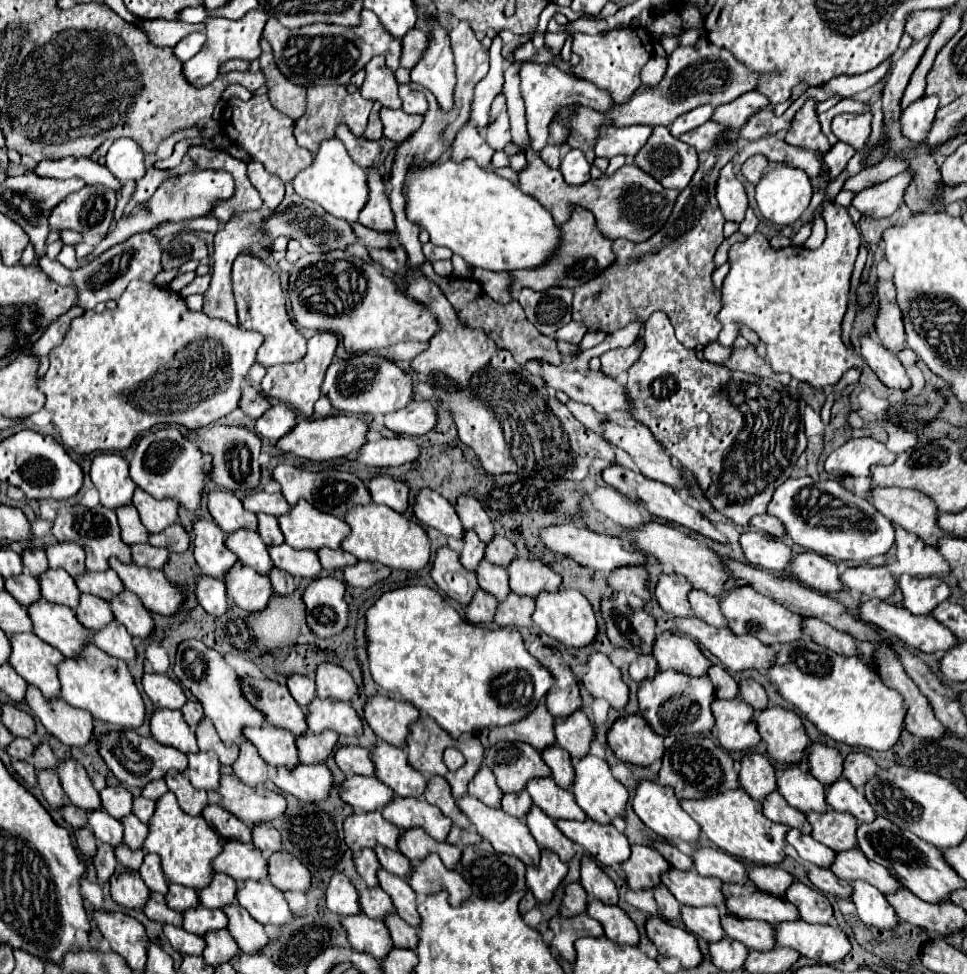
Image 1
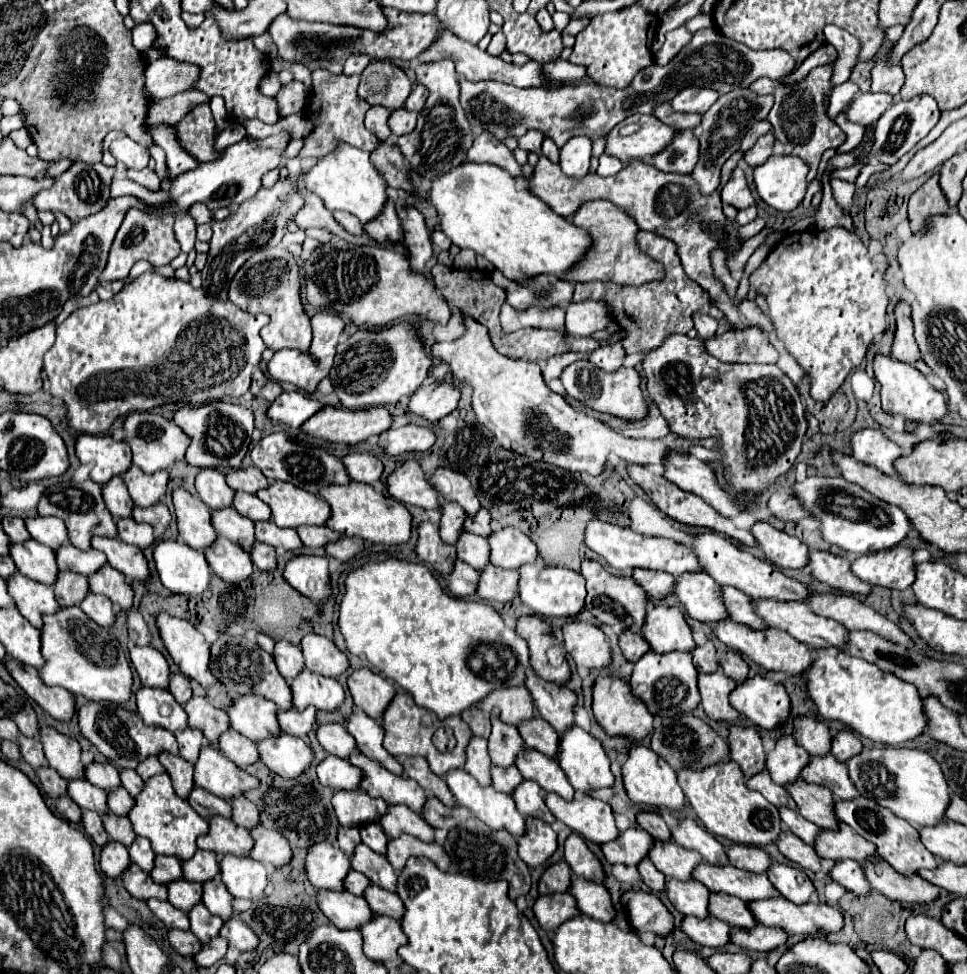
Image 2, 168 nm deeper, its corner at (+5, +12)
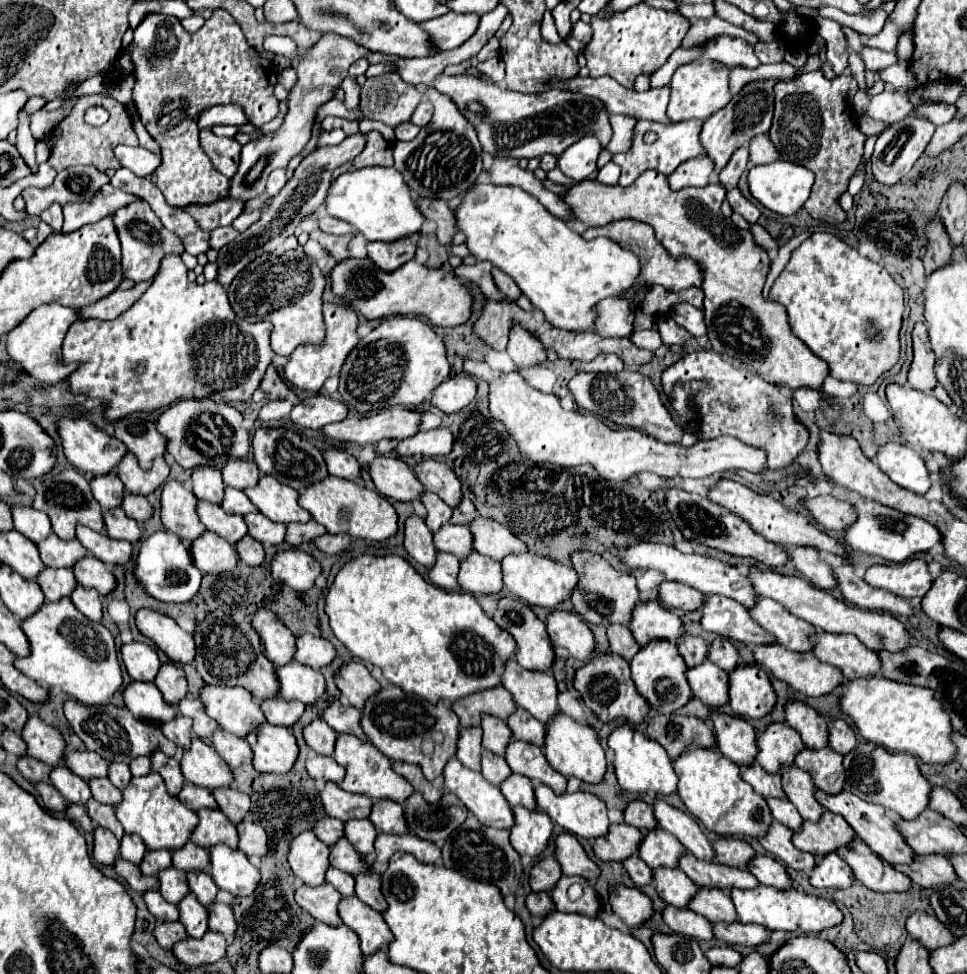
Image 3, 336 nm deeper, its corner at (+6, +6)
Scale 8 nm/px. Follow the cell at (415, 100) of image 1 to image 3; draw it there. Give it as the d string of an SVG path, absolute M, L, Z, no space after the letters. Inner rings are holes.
M423 100L423 102L417 106L411 122L417 124L417 126L427 126L429 120L431 120L431 116L433 116L433 104L431 104L429 100Z

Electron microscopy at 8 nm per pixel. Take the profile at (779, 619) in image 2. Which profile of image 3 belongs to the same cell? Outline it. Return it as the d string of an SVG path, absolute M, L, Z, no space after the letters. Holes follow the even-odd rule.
M821 632L821 638L817 638L817 650L813 650L813 654L821 662L839 668L847 680L881 676L879 656L861 644L857 636Z

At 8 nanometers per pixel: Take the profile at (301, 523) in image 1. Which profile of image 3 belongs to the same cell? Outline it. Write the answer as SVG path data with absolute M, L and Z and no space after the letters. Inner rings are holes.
M261 474L257 486L243 490L251 502L257 506L261 514L265 514L273 522L307 522L311 516L305 508L297 502L297 492L281 482L277 482L273 476Z

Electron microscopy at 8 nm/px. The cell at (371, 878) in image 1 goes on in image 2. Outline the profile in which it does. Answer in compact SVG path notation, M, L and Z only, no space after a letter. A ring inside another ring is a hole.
M338 828L338 846L346 856L352 856L360 842L358 828Z

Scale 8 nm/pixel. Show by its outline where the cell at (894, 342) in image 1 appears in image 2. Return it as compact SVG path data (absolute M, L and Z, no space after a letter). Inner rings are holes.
M900 300L894 306L894 318L896 318L896 332L894 332L894 342L892 342L892 356L914 364L920 358L916 340L912 336L912 320L910 320L910 306L906 300Z

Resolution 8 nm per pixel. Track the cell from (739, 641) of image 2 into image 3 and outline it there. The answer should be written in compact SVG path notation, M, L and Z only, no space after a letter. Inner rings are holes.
M779 644L773 646L751 646L755 660L759 666L763 666L765 670L769 670L773 676L777 676L779 680L787 682L791 688L795 688L797 692L805 694L805 696L825 696L831 694L835 688L839 688L845 682L845 676L841 674L841 670L833 668L831 664L821 662L817 656L813 654L797 654L791 652Z

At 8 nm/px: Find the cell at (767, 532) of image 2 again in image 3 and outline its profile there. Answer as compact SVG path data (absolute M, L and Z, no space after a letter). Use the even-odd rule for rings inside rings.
M785 548L789 550L791 564L799 570L811 584L823 590L837 588L837 578L833 576L833 566L823 562L815 548Z

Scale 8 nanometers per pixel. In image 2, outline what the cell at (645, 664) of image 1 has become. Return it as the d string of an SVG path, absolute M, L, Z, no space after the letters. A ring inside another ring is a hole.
M632 632L620 634L620 648L624 652L624 658L632 664L636 664L646 652L650 652L648 642L640 634L632 634Z

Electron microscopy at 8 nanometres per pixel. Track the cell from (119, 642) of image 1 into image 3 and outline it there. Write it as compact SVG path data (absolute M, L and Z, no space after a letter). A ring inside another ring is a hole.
M77 586L73 590L73 594L71 594L71 602L89 620L95 620L95 622L101 620L101 596L97 594L97 590L85 588L85 586Z

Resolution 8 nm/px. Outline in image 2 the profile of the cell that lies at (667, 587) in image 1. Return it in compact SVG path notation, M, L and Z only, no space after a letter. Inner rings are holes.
M684 572L678 576L674 584L674 596L686 608L688 616L700 622L710 620L724 620L726 610L722 608L722 600L718 600L720 584L716 584L704 572Z

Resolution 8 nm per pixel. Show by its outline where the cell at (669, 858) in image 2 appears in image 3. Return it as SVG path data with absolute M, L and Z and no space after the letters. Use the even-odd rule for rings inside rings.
M655 828L643 836L637 852L639 852L641 860L645 860L645 864L655 870L661 866L675 868L677 858L685 852L685 848L673 834L661 830L661 828Z

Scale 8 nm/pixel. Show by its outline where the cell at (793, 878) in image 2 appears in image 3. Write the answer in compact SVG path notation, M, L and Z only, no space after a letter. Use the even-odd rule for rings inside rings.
M753 856L747 864L747 870L757 878L759 884L775 886L775 888L791 888L791 880L787 876L787 870L781 862L773 860L771 856Z

